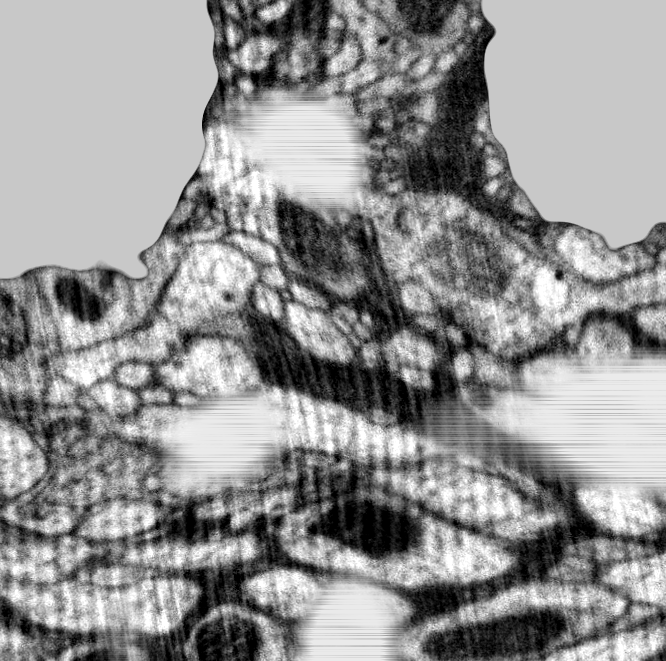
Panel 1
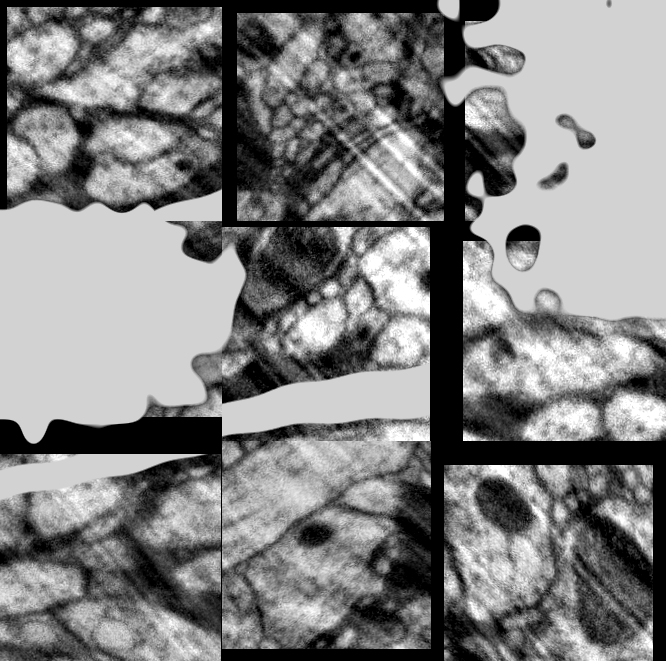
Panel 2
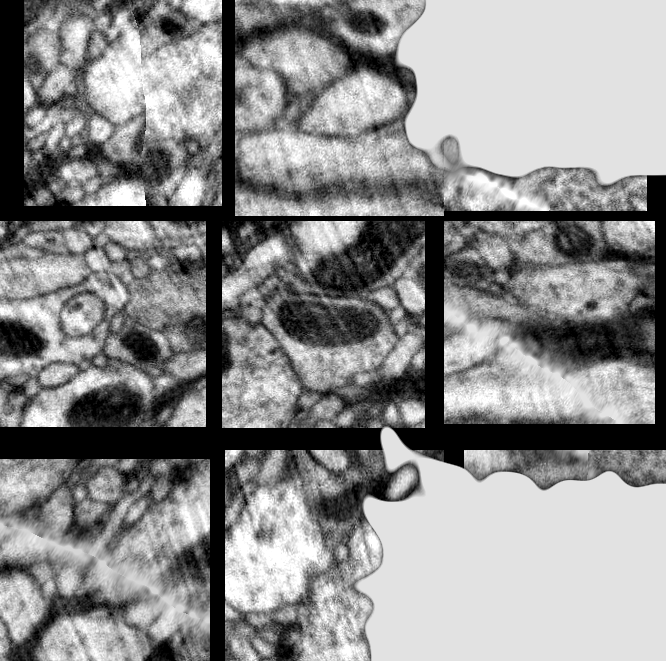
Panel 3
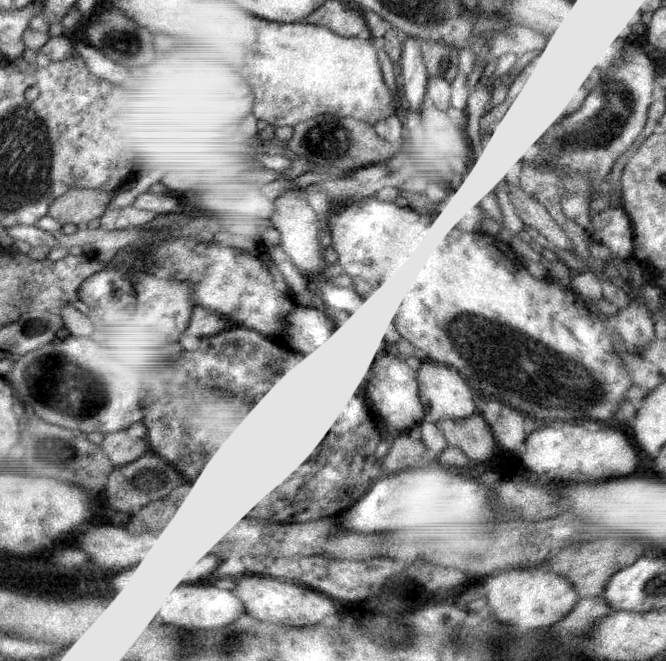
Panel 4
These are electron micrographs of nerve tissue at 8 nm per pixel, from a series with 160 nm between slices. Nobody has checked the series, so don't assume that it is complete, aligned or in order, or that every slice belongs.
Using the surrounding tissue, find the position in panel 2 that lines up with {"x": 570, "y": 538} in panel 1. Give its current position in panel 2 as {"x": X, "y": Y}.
{"x": 90, "y": 541}

